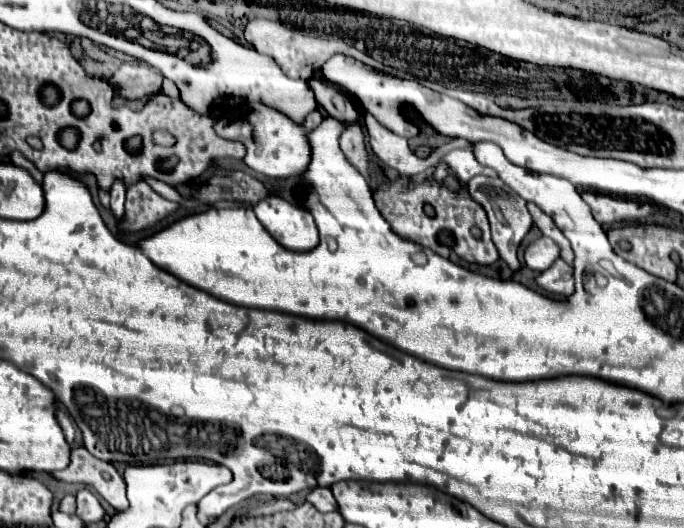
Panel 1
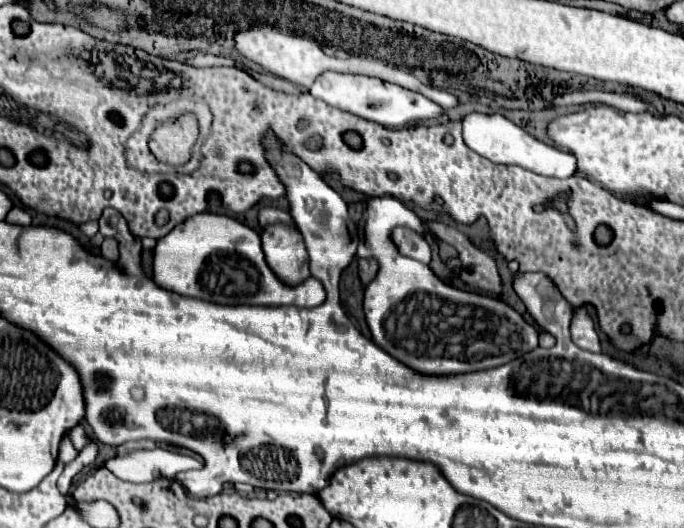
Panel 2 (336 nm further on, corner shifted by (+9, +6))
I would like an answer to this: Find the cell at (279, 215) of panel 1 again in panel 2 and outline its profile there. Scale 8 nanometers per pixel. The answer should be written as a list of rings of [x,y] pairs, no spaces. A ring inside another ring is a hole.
[[[269,225],[265,227],[261,241],[267,265],[285,285],[299,285],[311,277],[307,249],[295,227]]]

